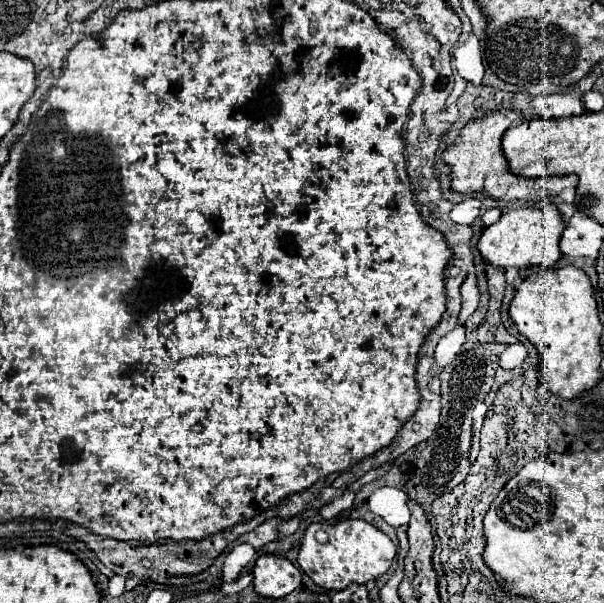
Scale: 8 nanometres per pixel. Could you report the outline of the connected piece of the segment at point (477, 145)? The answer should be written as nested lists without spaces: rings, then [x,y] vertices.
[[[497,109],[497,111],[489,111],[483,117],[477,117],[465,123],[459,137],[443,153],[445,163],[451,165],[451,189],[453,191],[459,191],[465,195],[487,193],[505,203],[511,203],[511,201],[541,203],[559,195],[567,187],[577,187],[579,183],[577,175],[559,175],[559,177],[549,177],[549,179],[523,179],[521,175],[513,175],[509,171],[507,159],[501,147],[501,137],[511,125],[515,125],[521,119],[523,119],[521,111]]]

